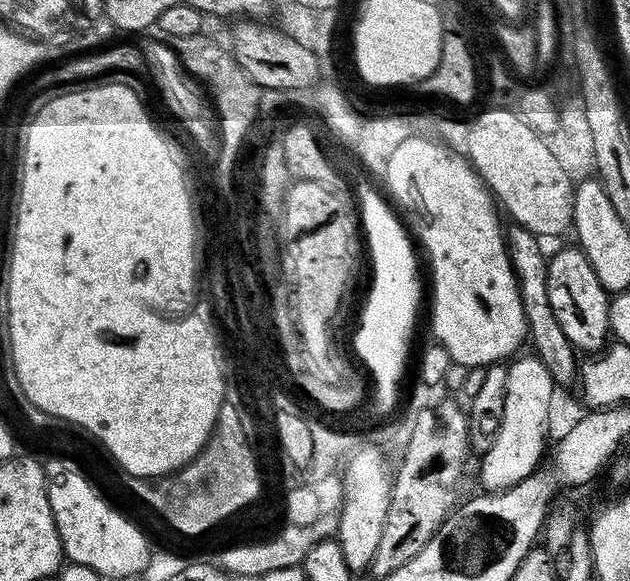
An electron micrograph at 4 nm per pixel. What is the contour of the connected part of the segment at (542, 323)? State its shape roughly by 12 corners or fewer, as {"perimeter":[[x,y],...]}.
{"perimeter":[[524,226],[506,232],[535,355],[555,385],[579,383],[578,352],[554,317],[547,255]]}

